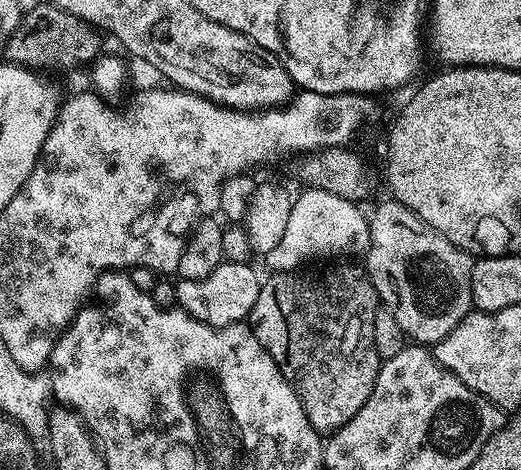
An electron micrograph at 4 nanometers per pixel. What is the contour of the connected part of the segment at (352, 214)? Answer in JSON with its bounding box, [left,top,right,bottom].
[266,188,369,273]

